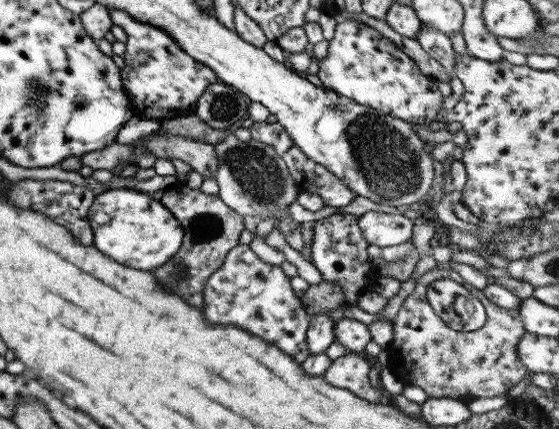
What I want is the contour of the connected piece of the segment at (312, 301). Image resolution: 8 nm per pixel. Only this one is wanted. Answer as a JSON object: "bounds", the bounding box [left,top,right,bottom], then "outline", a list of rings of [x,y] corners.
{"bounds":[300,280,345,318],"outline":[[[322,280],[316,285],[310,285],[300,300],[310,318],[330,313],[334,308],[345,304],[343,290],[326,280]]]}

